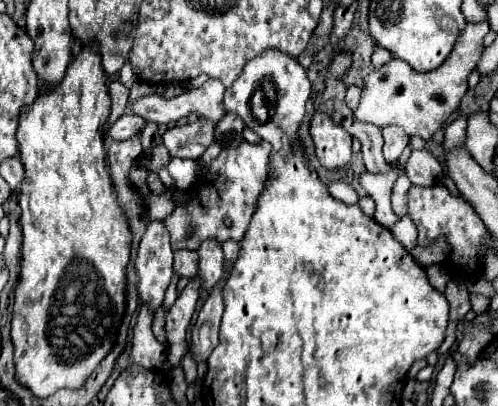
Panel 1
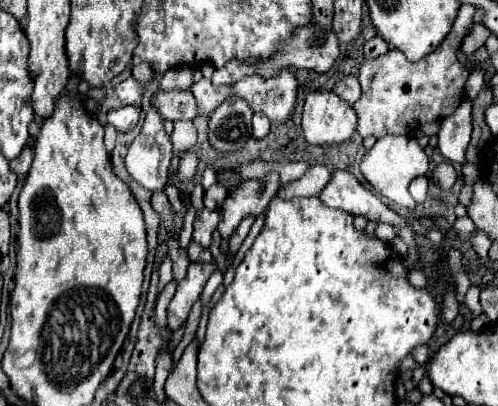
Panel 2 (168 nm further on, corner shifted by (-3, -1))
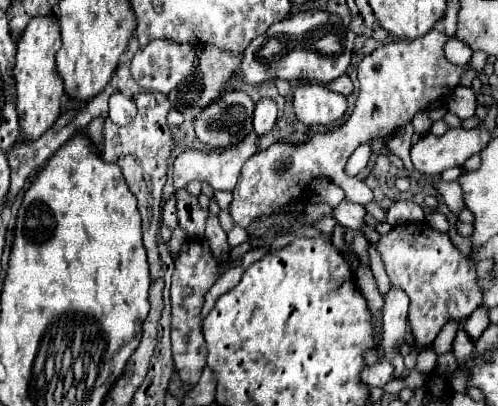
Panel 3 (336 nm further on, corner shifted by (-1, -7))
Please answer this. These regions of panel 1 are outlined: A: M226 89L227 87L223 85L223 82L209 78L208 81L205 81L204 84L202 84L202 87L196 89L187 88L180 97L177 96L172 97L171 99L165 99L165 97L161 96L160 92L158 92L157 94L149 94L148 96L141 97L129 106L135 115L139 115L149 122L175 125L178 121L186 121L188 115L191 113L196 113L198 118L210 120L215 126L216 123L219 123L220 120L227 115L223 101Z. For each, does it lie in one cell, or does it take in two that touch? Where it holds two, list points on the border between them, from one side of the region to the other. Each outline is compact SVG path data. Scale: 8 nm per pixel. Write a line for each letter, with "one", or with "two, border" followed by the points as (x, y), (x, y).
A: one

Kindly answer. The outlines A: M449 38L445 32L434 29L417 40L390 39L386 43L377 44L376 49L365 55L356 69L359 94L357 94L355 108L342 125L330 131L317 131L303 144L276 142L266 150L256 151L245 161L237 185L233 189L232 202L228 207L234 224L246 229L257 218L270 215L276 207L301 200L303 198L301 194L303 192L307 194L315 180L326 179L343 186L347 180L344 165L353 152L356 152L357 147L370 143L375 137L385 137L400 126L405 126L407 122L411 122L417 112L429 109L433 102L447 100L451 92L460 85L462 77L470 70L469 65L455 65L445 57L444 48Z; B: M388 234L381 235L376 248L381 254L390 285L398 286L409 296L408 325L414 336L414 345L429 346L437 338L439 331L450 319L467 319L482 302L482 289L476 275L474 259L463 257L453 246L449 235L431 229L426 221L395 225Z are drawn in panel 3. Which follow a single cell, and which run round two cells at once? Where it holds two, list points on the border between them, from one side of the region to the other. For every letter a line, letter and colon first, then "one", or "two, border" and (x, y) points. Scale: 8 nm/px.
A: one
B: one

